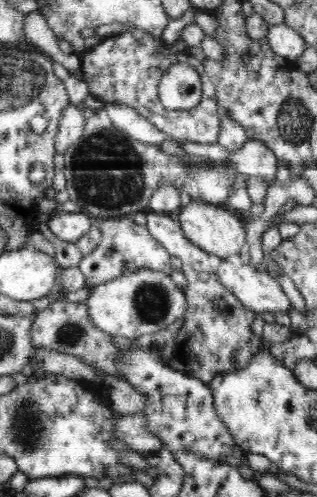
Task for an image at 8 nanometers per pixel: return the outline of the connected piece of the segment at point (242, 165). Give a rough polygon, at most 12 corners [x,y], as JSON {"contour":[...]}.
{"contour":[[248,139],[226,162],[270,186],[278,160],[261,141]]}

